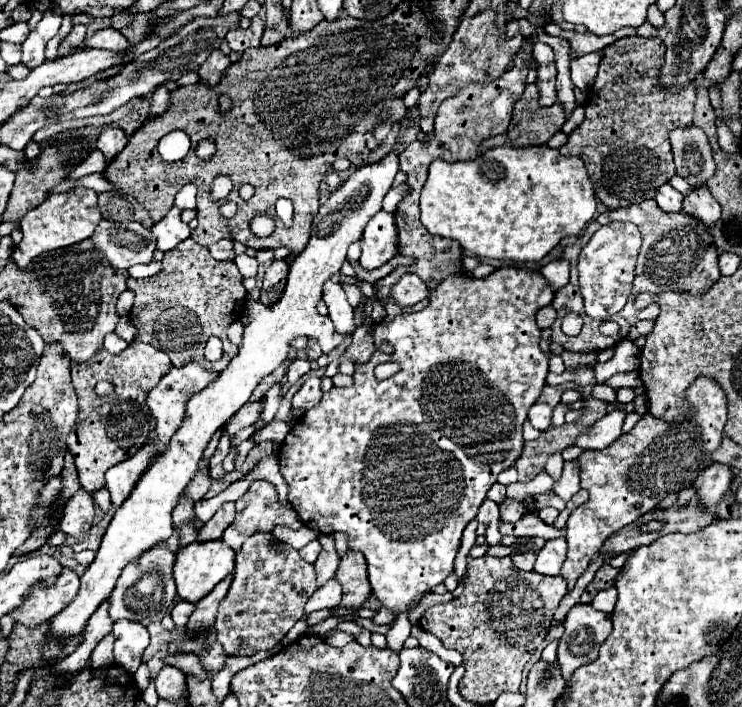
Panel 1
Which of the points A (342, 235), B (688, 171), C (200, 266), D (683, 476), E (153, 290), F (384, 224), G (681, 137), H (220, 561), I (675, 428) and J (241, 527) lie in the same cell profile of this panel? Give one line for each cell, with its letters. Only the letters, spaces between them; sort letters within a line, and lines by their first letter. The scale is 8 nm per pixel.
A
B G
C E
D I
F
H
J

